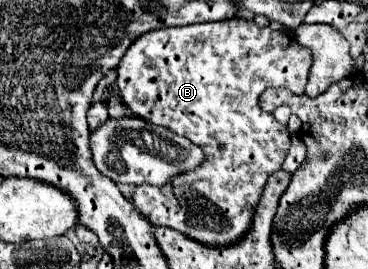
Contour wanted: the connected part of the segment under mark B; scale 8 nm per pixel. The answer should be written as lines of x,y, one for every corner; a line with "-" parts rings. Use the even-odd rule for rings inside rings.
242,17
174,29
156,29
136,39
116,71
116,87
122,101
140,119
164,125
172,133
184,135
192,143
200,145
208,159
196,171
178,175
178,179
164,187
136,187
132,195
134,207
146,215
154,227
162,225
176,229
200,243
220,245
240,239
240,235
248,231
252,207
256,207
256,199
260,199
266,179
282,167
290,149
288,129
284,129
272,113
260,107
260,95
268,87
280,87
302,95
310,65
310,51
300,47
292,35
272,31
270,27
258,27
254,21

